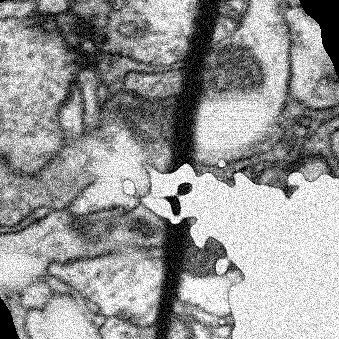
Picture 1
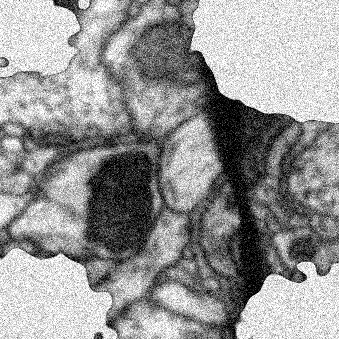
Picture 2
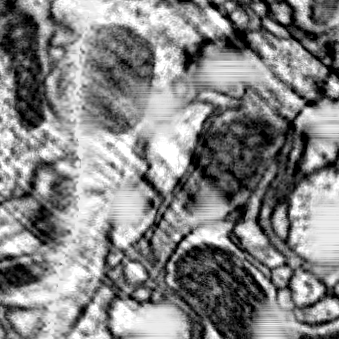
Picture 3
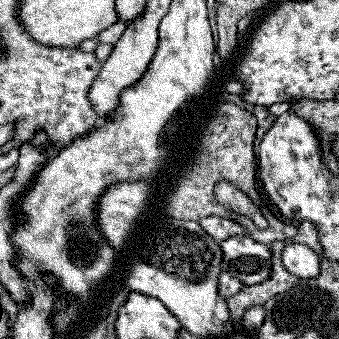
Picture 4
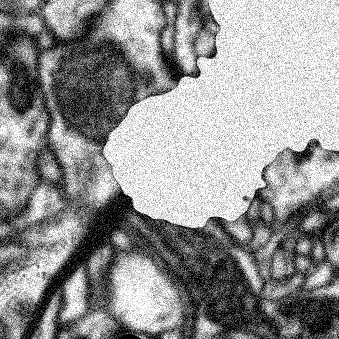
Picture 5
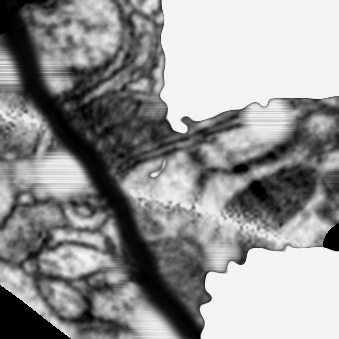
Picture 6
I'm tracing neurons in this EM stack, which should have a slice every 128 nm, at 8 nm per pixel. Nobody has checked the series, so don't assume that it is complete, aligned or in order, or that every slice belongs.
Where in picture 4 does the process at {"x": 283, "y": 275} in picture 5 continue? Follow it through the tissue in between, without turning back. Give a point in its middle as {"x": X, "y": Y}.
{"x": 246, "y": 257}

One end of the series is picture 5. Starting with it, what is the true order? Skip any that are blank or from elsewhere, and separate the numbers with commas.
5, 3, 6, 2, 1, 4

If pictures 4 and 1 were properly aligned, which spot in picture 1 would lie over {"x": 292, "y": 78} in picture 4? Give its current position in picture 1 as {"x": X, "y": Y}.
{"x": 60, "y": 66}

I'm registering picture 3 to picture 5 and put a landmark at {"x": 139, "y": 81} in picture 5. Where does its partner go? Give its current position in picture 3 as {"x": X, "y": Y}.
{"x": 144, "y": 67}

